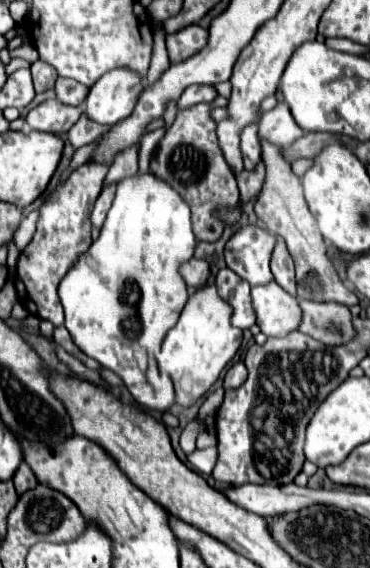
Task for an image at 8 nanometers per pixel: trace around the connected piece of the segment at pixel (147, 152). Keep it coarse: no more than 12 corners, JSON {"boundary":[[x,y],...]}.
{"boundary":[[165,128],[141,138],[139,174],[149,172],[149,158],[165,134]]}

